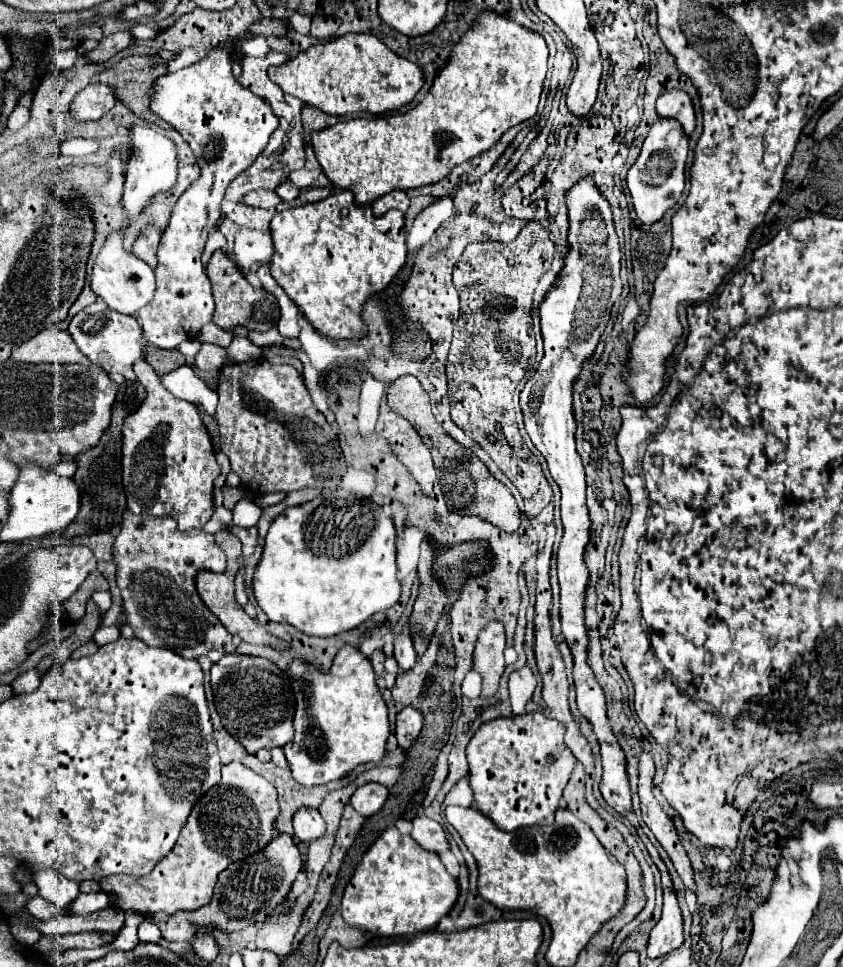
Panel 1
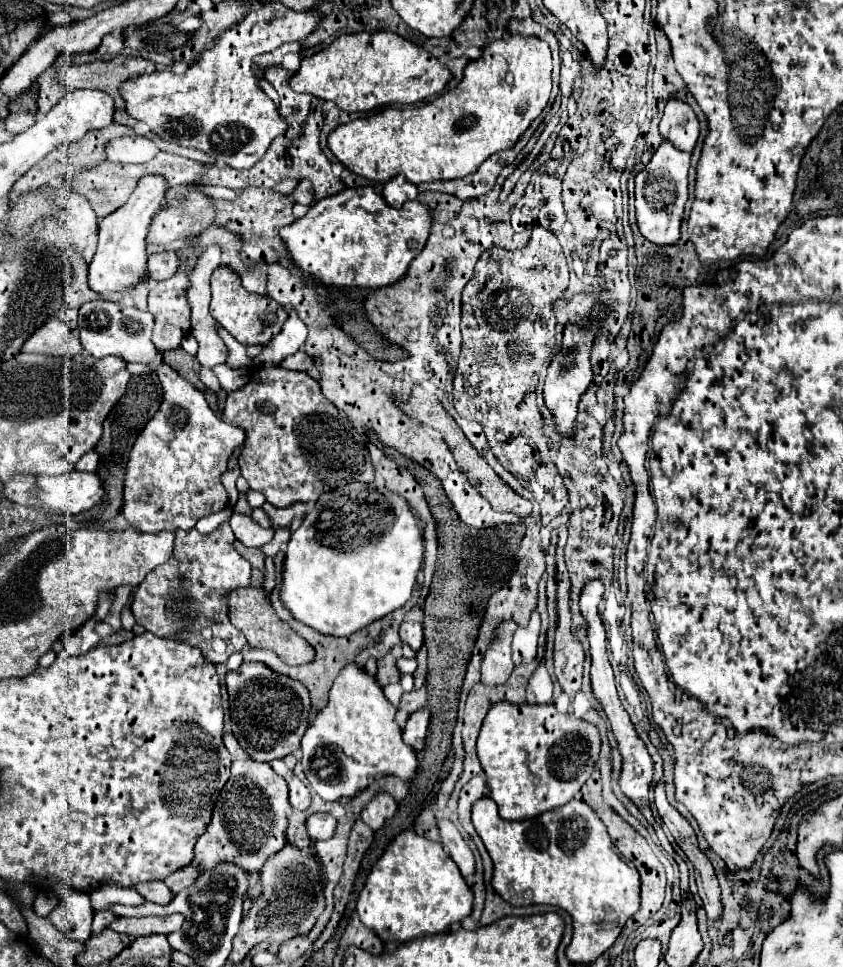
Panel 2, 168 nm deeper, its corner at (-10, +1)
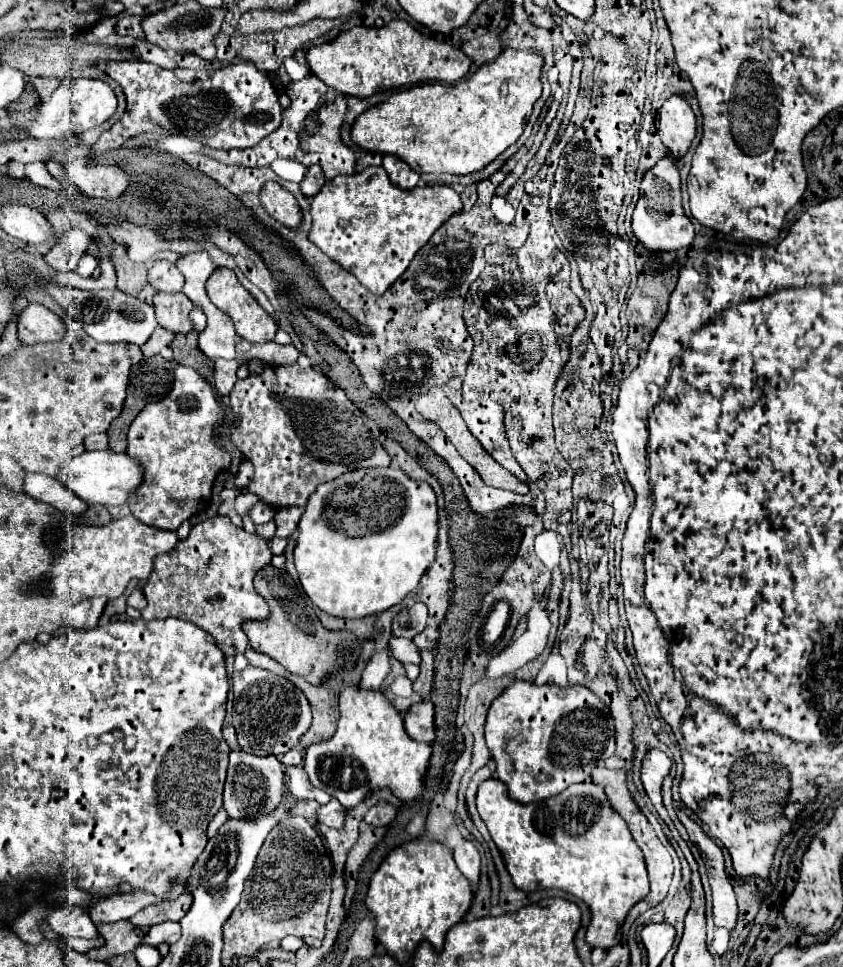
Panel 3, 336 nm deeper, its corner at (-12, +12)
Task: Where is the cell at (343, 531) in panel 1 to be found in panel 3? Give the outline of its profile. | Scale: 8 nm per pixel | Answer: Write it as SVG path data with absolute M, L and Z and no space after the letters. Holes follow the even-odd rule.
M370 467L370 469L354 469L354 471L348 471L346 475L334 479L334 481L328 481L328 483L322 483L308 499L308 505L306 505L306 511L298 523L298 543L296 543L296 549L294 549L294 563L296 563L296 569L298 569L298 575L300 575L300 583L306 591L306 595L310 597L310 601L320 607L322 611L326 611L328 615L334 615L334 617L346 617L346 619L360 619L360 617L366 617L366 615L374 615L374 613L380 613L380 611L386 611L390 609L392 605L400 603L408 593L412 593L418 583L420 583L420 577L424 575L424 571L430 567L430 563L434 561L434 553L436 553L436 541L438 541L438 505L436 505L436 495L432 491L430 485L422 483L422 481L414 481L410 479L406 473L402 473L400 469L396 467Z

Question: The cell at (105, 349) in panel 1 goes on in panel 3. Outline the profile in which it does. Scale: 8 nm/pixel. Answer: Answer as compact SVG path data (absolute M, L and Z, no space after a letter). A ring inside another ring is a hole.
M44 285L42 289L54 301L58 301L74 321L80 321L80 317L82 317L82 327L100 343L126 341L126 343L144 345L148 341L148 337L154 333L154 329L158 327L152 305L142 303L138 297L126 295L118 289L98 291L98 293L80 291L80 289L72 289L72 287L60 287L60 285Z

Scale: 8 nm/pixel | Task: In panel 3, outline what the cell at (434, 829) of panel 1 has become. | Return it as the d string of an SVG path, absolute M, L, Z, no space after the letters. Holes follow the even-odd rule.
M464 841L460 847L454 849L454 861L460 869L460 873L472 883L474 889L478 889L480 883L480 853L474 847L474 843Z

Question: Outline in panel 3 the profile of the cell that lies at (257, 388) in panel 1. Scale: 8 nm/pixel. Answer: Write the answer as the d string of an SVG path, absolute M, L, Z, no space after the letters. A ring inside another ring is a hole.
M298 363L282 367L270 365L258 375L248 375L246 379L236 381L228 397L234 421L230 421L226 437L254 465L254 477L248 483L248 491L274 509L304 507L310 493L314 493L320 483L332 481L352 469L390 465L380 427L364 415L340 387L314 367L300 367Z

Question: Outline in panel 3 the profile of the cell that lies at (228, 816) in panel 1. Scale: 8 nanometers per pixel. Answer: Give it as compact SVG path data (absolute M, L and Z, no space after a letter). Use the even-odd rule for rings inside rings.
M230 751L230 765L228 765L228 777L224 785L224 809L228 811L228 817L258 817L268 813L280 803L282 791L286 787L286 773L284 765L274 757L256 757L244 751Z

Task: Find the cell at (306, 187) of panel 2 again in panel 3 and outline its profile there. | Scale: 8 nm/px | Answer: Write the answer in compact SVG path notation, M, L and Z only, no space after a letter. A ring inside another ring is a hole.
M312 165L312 167L306 171L306 177L304 177L304 181L300 183L300 187L302 187L302 193L304 193L306 197L314 197L314 195L322 189L324 183L326 183L326 177L324 177L324 173L322 173L322 167Z

